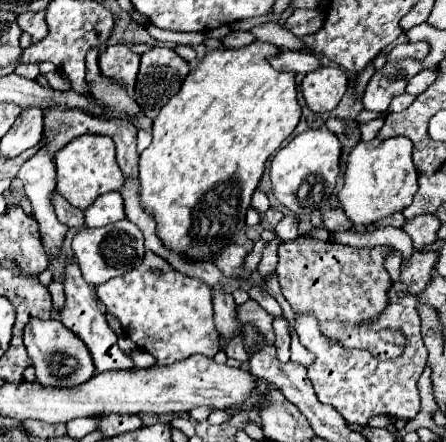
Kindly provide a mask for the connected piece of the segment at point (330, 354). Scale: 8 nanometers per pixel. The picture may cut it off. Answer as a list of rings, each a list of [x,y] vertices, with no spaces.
[[[397,302],[387,304],[387,310],[379,318],[375,318],[371,326],[375,330],[401,330],[401,334],[407,338],[407,346],[401,356],[391,360],[379,360],[367,350],[351,350],[339,346],[339,342],[327,340],[327,336],[321,334],[319,322],[315,322],[313,314],[295,314],[295,330],[301,338],[301,344],[317,356],[315,364],[309,366],[309,380],[315,388],[319,402],[333,406],[347,422],[357,422],[361,426],[367,426],[367,420],[375,414],[415,418],[419,412],[417,380],[427,364],[427,350],[423,346],[419,324],[421,320],[415,308]]]

